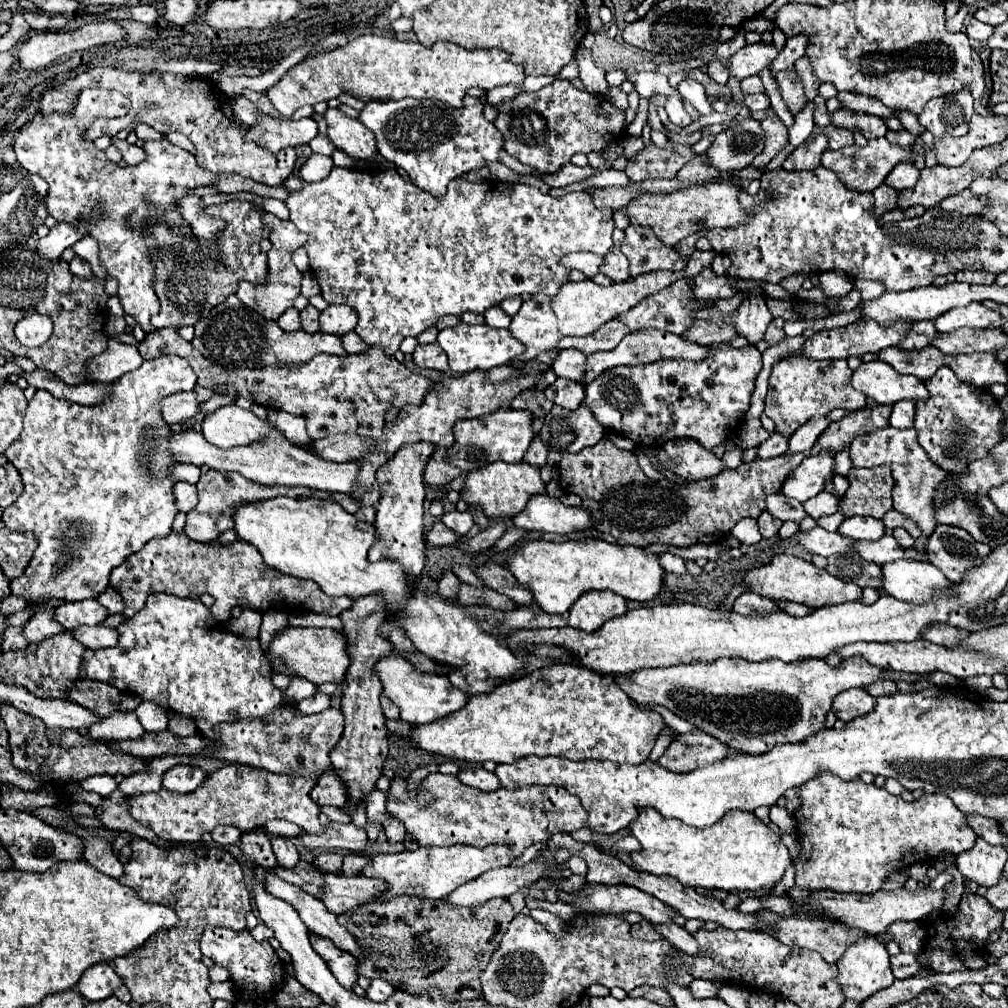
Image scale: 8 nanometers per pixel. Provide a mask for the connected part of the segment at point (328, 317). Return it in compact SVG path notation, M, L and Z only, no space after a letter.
M328 305L328 309L320 313L320 329L324 333L344 335L348 331L354 331L356 323L358 323L358 315L348 305Z

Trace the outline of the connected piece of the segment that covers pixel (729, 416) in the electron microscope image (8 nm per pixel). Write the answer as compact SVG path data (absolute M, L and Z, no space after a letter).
M726 343L712 345L710 359L704 361L662 359L648 365L612 367L584 387L586 389L584 405L596 415L596 419L606 429L612 429L622 437L632 439L636 445L656 449L670 439L688 437L698 441L702 447L712 449L722 441L726 441L728 435L736 431L736 427L740 427L744 413L750 407L750 397L760 369L762 369L762 353L754 345L742 349L734 349L732 345Z

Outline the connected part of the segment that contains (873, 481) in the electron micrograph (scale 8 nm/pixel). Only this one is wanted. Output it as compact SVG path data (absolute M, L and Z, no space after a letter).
M880 465L874 469L850 469L850 487L838 505L846 517L870 515L882 519L892 509L892 487L894 479L890 467Z

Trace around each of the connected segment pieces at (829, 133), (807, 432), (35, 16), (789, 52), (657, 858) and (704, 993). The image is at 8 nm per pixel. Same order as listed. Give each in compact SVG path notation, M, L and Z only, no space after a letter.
M828 125L828 127L814 127L812 135L810 137L816 137L824 133L828 139L830 139L830 149L842 149L846 145L852 145L854 143L854 135L846 129L840 129L840 127L834 127L834 125Z
M826 417L820 419L810 419L810 423L804 423L802 427L798 427L798 431L788 439L788 449L786 455L790 453L804 453L810 451L816 443L816 439L820 437L820 433L830 425L830 421Z
M24 13L24 19L28 21L28 25L34 29L34 31L46 31L50 27L50 15L44 15L44 13Z
M794 35L794 37L790 37L790 39L786 41L784 49L780 51L780 55L778 55L778 57L774 59L774 63L770 65L770 69L772 69L772 71L784 71L784 69L794 67L794 61L800 59L800 57L804 57L804 53L806 53L806 43L808 43L806 35Z
M646 807L638 811L638 819L628 827L642 849L630 853L634 867L652 875L670 875L690 887L724 889L724 891L754 891L764 885L774 885L786 865L792 861L788 849L782 845L768 825L764 825L754 813L730 811L718 823L706 829L684 825L682 821L666 819L658 811Z
M696 979L694 983L690 983L690 991L692 991L694 997L698 997L698 999L716 997L716 995L718 995L718 985L716 985L714 981L708 981L708 979Z

